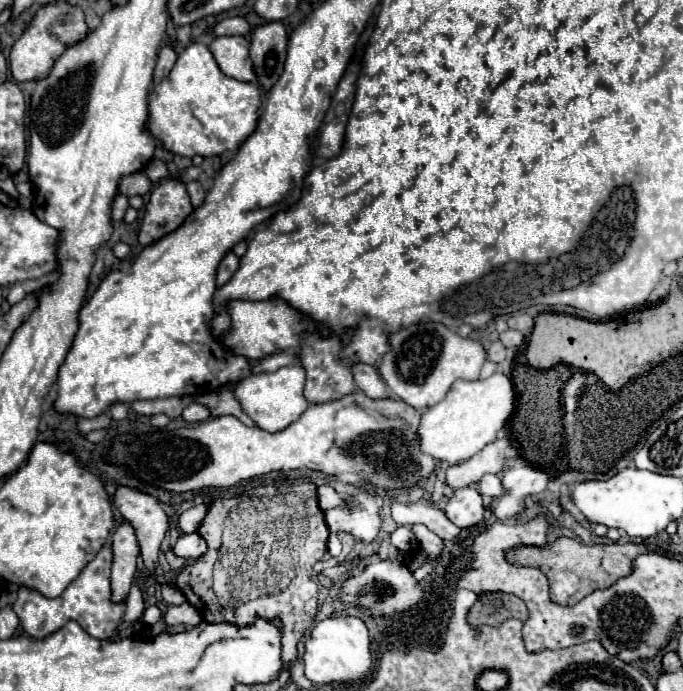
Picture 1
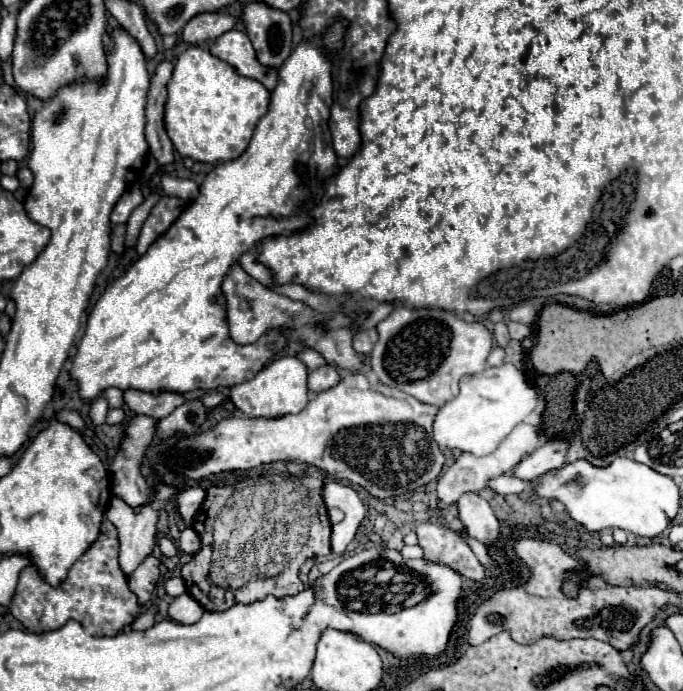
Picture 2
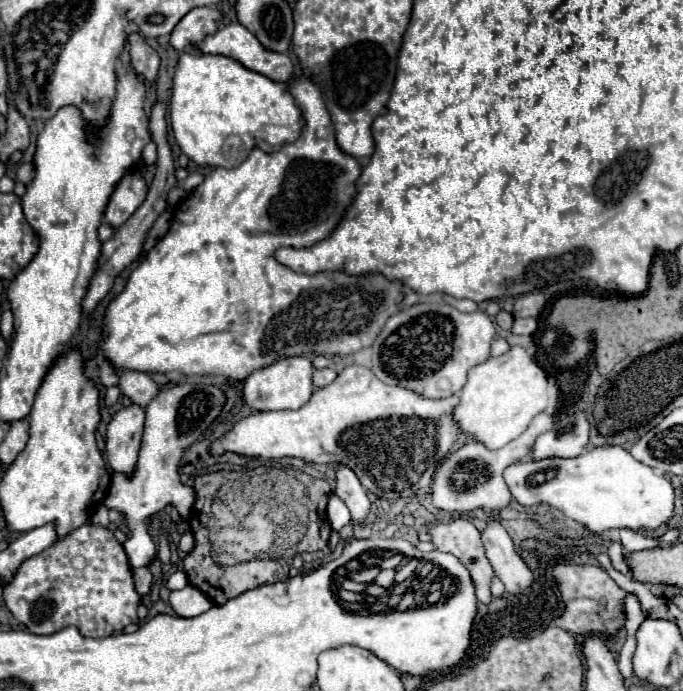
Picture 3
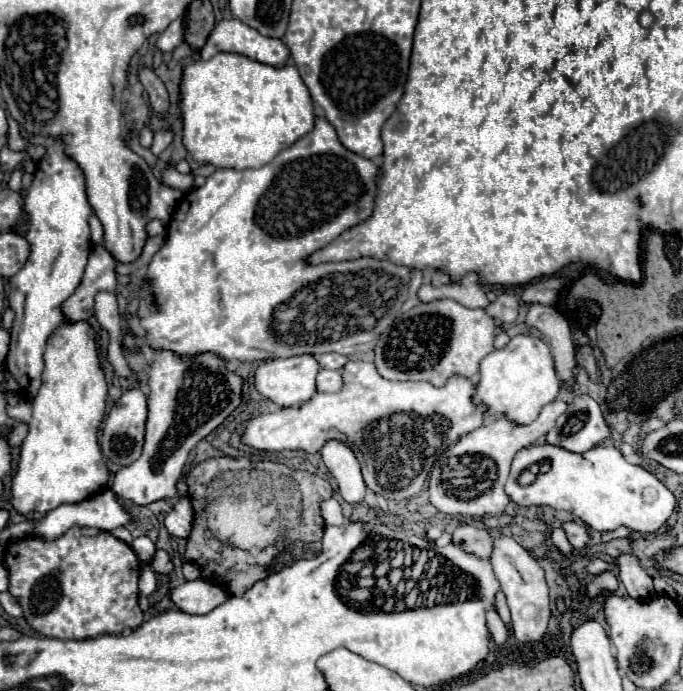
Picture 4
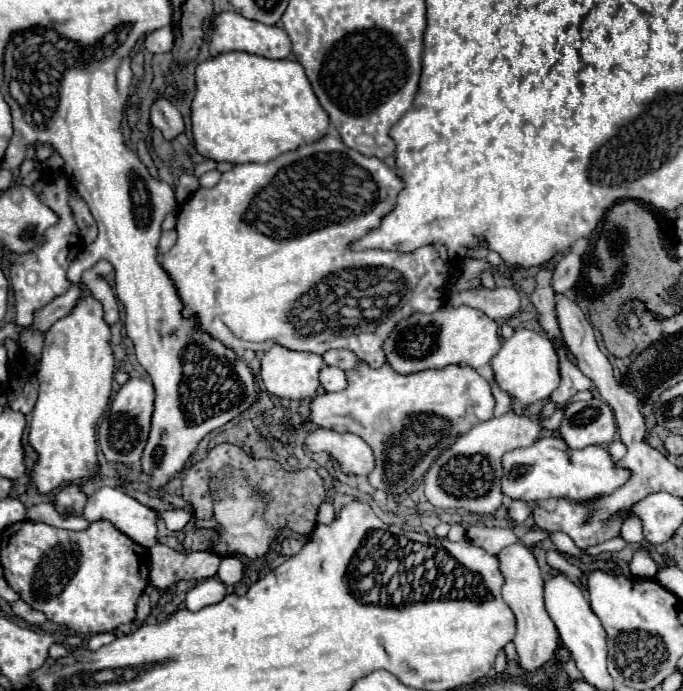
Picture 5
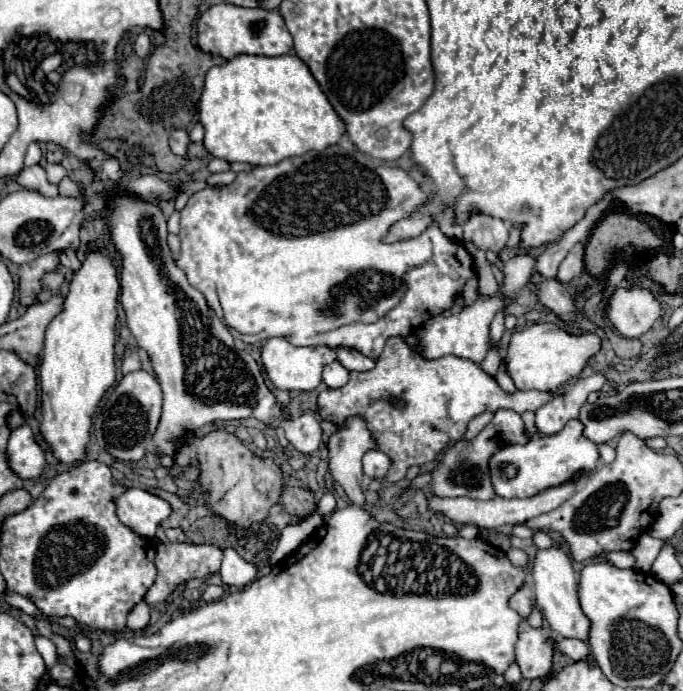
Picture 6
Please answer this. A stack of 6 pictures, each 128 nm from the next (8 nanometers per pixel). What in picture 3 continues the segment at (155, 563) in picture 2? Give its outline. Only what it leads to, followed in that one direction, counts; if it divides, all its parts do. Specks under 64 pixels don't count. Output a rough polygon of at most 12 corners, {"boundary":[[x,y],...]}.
{"boundary":[[136,568],[134,582],[138,594],[148,594],[152,574],[148,568]]}

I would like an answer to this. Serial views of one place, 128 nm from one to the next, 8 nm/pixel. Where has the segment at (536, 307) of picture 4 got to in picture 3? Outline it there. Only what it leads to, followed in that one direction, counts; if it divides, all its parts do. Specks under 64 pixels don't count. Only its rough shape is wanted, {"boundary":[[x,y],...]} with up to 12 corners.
{"boundary":[[538,318],[514,320],[514,334],[534,334]]}

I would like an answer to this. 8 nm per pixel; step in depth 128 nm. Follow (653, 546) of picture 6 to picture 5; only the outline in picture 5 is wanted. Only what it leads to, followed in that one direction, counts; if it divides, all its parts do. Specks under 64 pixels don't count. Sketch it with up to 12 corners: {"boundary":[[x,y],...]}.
{"boundary":[[646,546],[630,560],[632,576],[654,576],[656,564]]}

